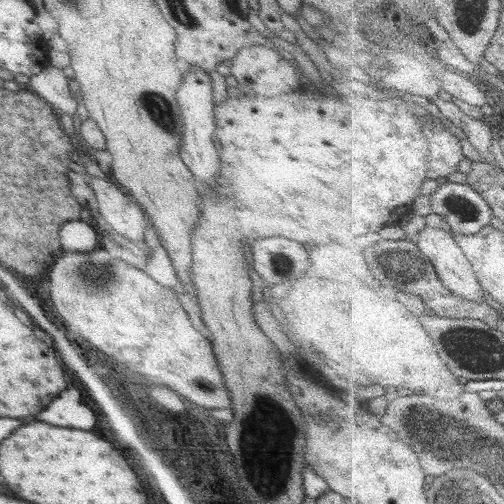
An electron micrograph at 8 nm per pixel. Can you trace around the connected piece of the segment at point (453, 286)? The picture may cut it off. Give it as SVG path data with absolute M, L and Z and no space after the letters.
M425 226L418 234L416 241L422 253L435 265L435 270L443 281L443 285L447 286L455 295L469 299L471 302L484 300L483 294L486 294L486 291L479 282L470 259L455 240L455 234L451 231L441 230L441 228Z

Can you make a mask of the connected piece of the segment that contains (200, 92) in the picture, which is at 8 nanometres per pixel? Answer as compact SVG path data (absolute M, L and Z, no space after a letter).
M187 68L183 72L183 82L175 91L174 98L179 102L181 118L183 118L183 144L179 154L183 164L191 170L191 174L197 178L197 182L203 187L213 187L215 177L219 173L218 150L215 149L215 118L213 112L212 86L208 73L201 68Z

